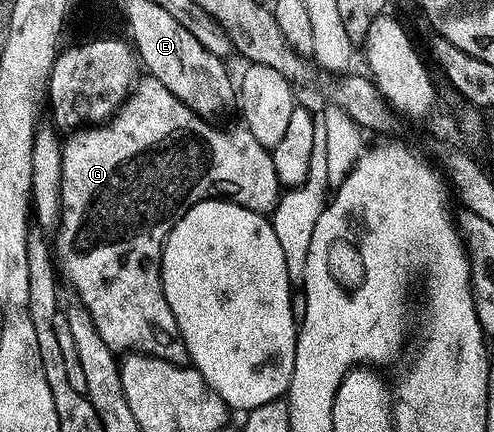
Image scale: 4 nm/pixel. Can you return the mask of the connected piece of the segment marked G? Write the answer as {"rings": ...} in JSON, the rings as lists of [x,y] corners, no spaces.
{"rings":[[[147,75],[141,76],[139,80],[131,88],[126,100],[120,104],[120,108],[108,118],[107,121],[95,126],[95,127],[81,127],[75,131],[67,134],[66,140],[63,142],[60,154],[62,155],[62,171],[60,179],[60,224],[56,226],[54,230],[54,236],[56,236],[56,245],[54,241],[54,261],[58,266],[59,272],[66,280],[72,284],[72,289],[77,293],[79,304],[84,306],[84,310],[90,315],[90,319],[94,323],[94,327],[98,331],[98,335],[102,337],[102,343],[106,343],[106,347],[113,351],[131,351],[133,353],[144,353],[146,356],[157,357],[158,359],[165,360],[166,363],[187,366],[189,364],[188,352],[186,351],[186,343],[182,339],[182,335],[178,331],[178,323],[174,319],[174,311],[170,311],[170,303],[166,303],[164,298],[164,292],[162,291],[162,279],[160,278],[160,256],[164,250],[164,241],[168,238],[168,233],[174,227],[174,223],[178,223],[178,219],[182,215],[186,215],[186,211],[190,211],[190,207],[194,207],[200,201],[207,201],[209,199],[223,199],[225,201],[233,201],[235,205],[241,205],[246,207],[250,211],[255,213],[262,213],[265,215],[271,214],[277,205],[277,201],[282,194],[282,186],[278,179],[276,172],[274,171],[274,163],[272,162],[272,154],[267,149],[263,149],[262,146],[254,139],[254,135],[250,135],[250,131],[245,129],[243,124],[236,123],[233,129],[219,129],[216,123],[211,120],[205,119],[197,115],[193,109],[186,107],[181,101],[179,101],[174,95],[170,95],[170,91],[166,91],[166,87],[162,87],[162,83],[158,83],[158,79],[149,77]]]}

